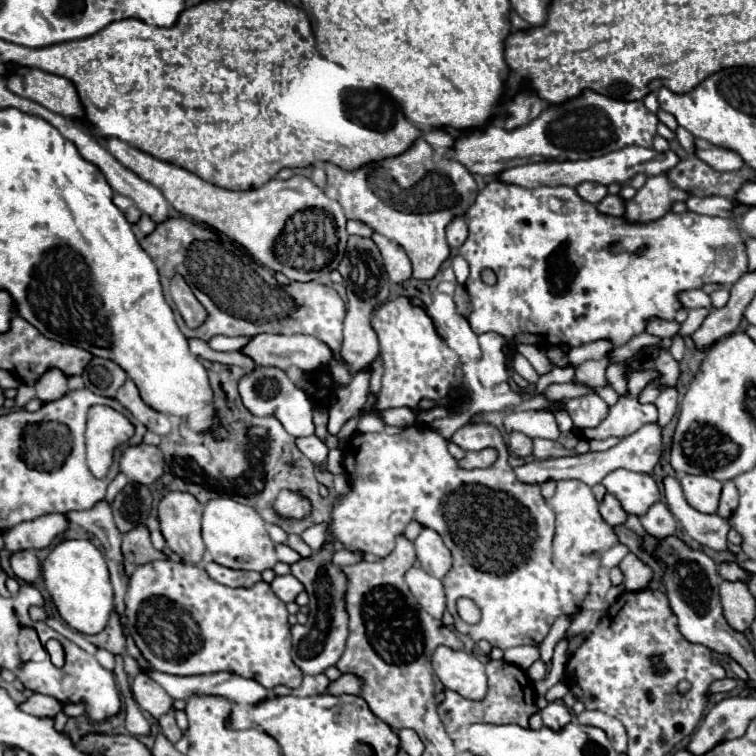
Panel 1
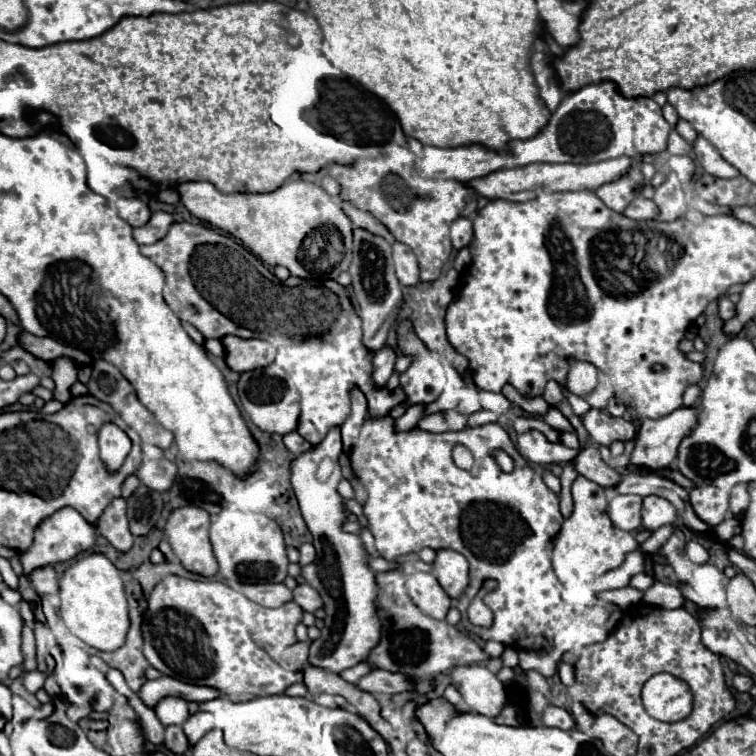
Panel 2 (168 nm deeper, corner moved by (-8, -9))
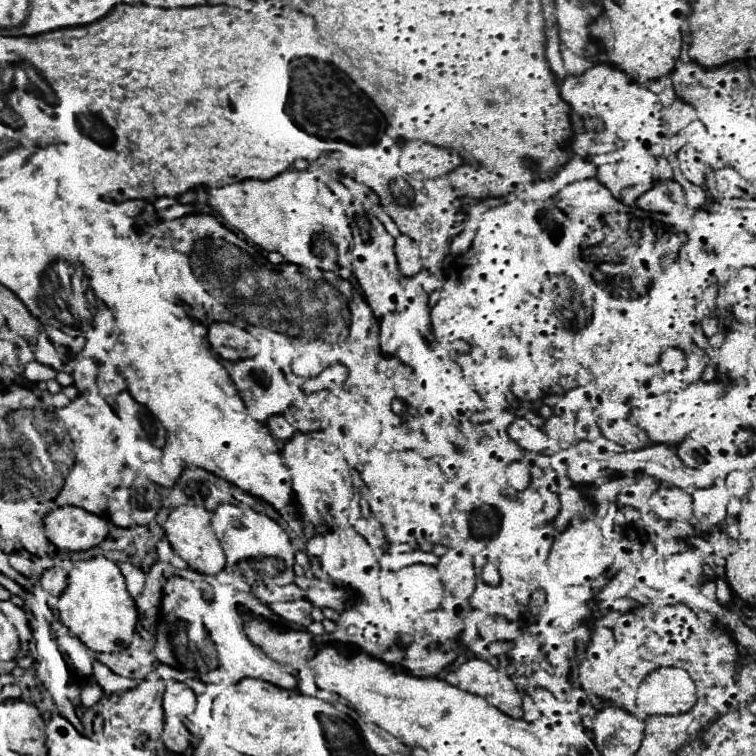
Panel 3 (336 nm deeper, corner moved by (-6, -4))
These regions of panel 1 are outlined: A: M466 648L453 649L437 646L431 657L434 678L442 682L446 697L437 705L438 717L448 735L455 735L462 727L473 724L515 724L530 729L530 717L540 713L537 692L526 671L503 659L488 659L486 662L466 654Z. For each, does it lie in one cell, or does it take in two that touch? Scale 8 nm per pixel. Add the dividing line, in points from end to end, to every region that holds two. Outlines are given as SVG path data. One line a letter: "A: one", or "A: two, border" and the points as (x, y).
A: two, border (485, 662), (484, 671), (487, 689), (480, 699), (470, 699), (451, 689), (443, 689)

